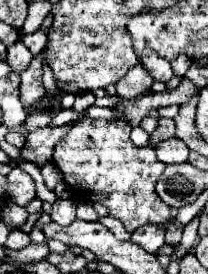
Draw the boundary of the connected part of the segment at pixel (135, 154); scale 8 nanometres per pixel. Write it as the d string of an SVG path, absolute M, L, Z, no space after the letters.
M82 118L72 124L72 130L54 146L54 164L64 174L66 180L72 180L74 192L88 196L84 200L100 202L110 210L110 216L120 218L128 232L134 232L142 224L166 224L170 208L160 202L160 196L154 192L154 184L164 172L164 164L156 158L156 152L150 146L138 148L130 140L130 122L128 120L96 120Z

